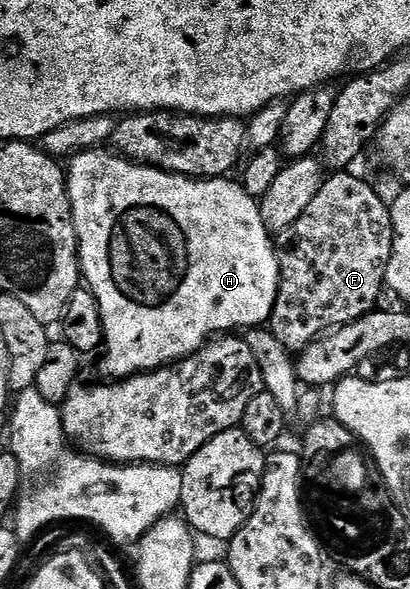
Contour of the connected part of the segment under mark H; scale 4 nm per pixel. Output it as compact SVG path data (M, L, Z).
M106 147L89 149L83 153L77 153L75 157L69 158L68 168L66 169L66 186L68 187L68 195L72 203L72 215L74 216L74 226L76 227L76 235L78 236L78 261L82 265L82 281L85 288L89 289L90 294L94 296L96 303L100 307L102 343L104 346L101 350L100 358L102 357L102 373L106 376L103 378L125 379L127 377L137 377L139 373L151 373L154 369L163 369L165 365L172 365L175 361L182 361L186 357L191 357L197 349L202 348L215 335L230 335L235 331L256 329L265 326L269 322L274 310L274 304L276 303L276 295L278 294L278 250L276 248L276 241L270 230L264 227L264 219L260 219L260 207L256 198L243 189L243 186L237 180L236 182L230 180L234 179L227 179L226 177L211 177L209 179L181 177L175 173L166 173L163 169L154 169L150 165L139 165L138 162L130 161L127 157L123 157Z

